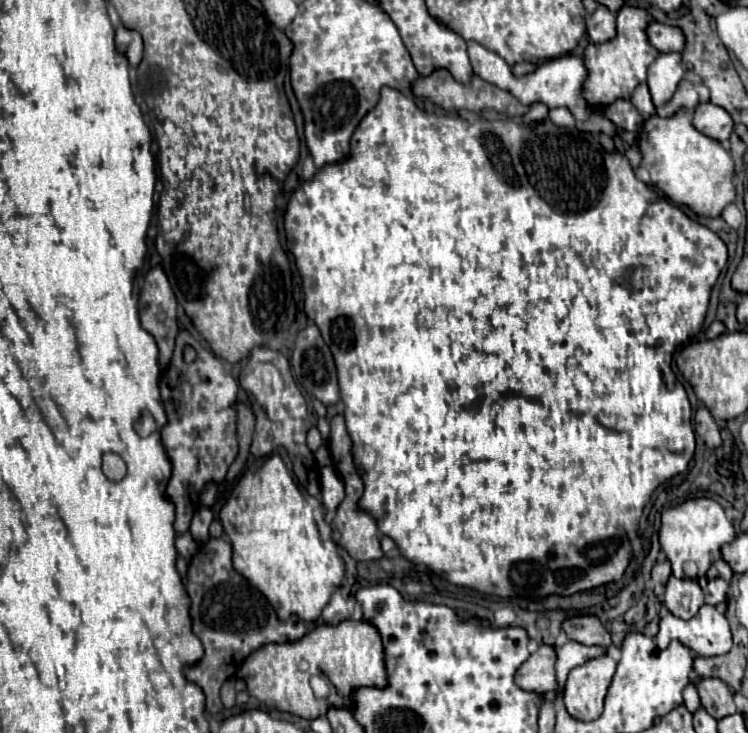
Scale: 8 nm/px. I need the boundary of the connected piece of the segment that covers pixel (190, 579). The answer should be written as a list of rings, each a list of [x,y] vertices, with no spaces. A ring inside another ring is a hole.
[[[224,538],[208,540],[198,550],[198,554],[190,560],[188,574],[186,574],[186,592],[188,592],[188,596],[192,600],[192,608],[190,608],[192,630],[204,644],[204,658],[200,660],[200,664],[188,668],[186,676],[204,690],[204,694],[206,694],[206,710],[212,712],[212,714],[222,710],[222,700],[220,700],[222,684],[236,674],[238,666],[250,656],[250,652],[258,650],[260,646],[264,646],[268,642],[294,642],[294,640],[298,640],[298,638],[302,638],[306,634],[306,624],[298,616],[292,614],[288,620],[278,620],[276,612],[272,610],[272,606],[266,600],[266,596],[260,594],[244,576],[240,576],[232,568],[232,546]]]

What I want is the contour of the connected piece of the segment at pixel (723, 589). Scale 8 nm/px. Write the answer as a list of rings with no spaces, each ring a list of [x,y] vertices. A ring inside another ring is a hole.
[[[720,578],[711,579],[703,589],[703,592],[706,604],[724,602],[727,599],[728,582],[724,582],[724,580],[720,580]]]

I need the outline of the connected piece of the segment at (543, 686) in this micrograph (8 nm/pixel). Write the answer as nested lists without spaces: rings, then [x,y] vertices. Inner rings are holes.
[[[542,644],[516,672],[516,684],[524,690],[536,692],[540,696],[548,692],[558,692],[556,680],[556,650],[554,646]]]

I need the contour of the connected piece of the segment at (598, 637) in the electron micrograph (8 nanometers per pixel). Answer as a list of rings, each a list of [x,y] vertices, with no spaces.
[[[574,616],[574,618],[566,618],[562,622],[562,630],[566,632],[566,636],[570,640],[576,640],[580,644],[592,646],[610,646],[610,636],[604,630],[604,626],[600,624],[600,620],[596,616]]]

